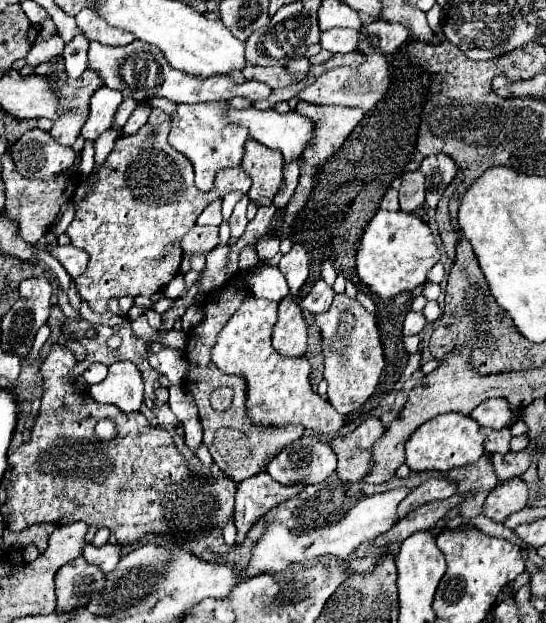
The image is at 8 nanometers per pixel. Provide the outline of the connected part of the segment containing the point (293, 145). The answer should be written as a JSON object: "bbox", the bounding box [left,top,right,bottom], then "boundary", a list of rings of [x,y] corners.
{"bbox":[226,106,314,164],"boundary":[[[254,106],[242,108],[242,110],[230,108],[230,112],[226,114],[226,120],[234,122],[234,124],[238,124],[238,126],[248,128],[250,136],[252,136],[256,142],[260,142],[260,144],[264,144],[264,146],[268,146],[268,148],[278,148],[278,150],[284,154],[284,162],[286,162],[286,164],[288,164],[292,158],[298,158],[298,160],[302,158],[302,152],[304,152],[304,148],[306,148],[312,132],[314,132],[314,122],[308,120],[308,118],[304,118],[304,116],[300,116],[300,114],[294,112],[294,110],[288,112],[288,114],[278,114],[276,110],[256,110]]]}

